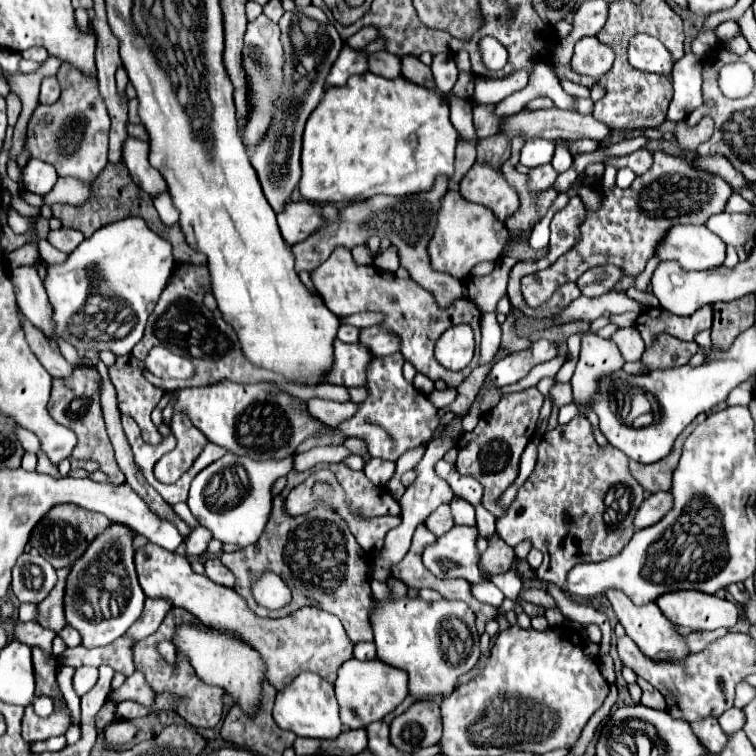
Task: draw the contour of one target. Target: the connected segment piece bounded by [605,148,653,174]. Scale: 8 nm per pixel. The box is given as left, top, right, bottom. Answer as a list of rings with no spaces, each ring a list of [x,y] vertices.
[[[643,148],[643,150],[637,150],[637,152],[633,152],[633,154],[629,154],[629,156],[621,156],[621,158],[607,158],[607,160],[605,160],[605,164],[607,164],[607,162],[615,164],[617,168],[629,166],[635,174],[643,174],[643,172],[651,166],[653,156],[651,156],[651,152],[649,152],[647,148]]]

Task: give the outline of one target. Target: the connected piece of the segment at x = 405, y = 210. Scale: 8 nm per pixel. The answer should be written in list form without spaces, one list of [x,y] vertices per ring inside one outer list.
[[[439,178],[439,182],[435,182],[435,190],[429,190],[427,194],[411,194],[411,196],[403,196],[403,198],[375,196],[375,198],[367,198],[363,202],[353,202],[353,204],[341,208],[337,222],[323,224],[315,234],[311,234],[309,238],[305,238],[303,242],[299,242],[291,248],[291,252],[295,256],[295,272],[299,274],[305,270],[311,274],[317,266],[321,266],[331,256],[331,252],[337,246],[355,248],[357,244],[367,244],[367,240],[371,236],[389,238],[391,246],[395,246],[399,252],[401,266],[407,268],[407,272],[411,274],[411,280],[417,282],[427,292],[431,292],[435,302],[439,304],[439,308],[449,308],[455,300],[465,296],[463,282],[455,282],[451,276],[431,270],[429,258],[427,258],[427,242],[431,240],[431,234],[435,230],[439,200],[445,192],[447,192],[447,178]]]

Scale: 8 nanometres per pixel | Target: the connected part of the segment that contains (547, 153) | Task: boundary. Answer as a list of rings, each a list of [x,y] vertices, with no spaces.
[[[529,138],[521,148],[521,164],[527,168],[537,168],[541,164],[551,162],[555,152],[555,142],[545,138]]]

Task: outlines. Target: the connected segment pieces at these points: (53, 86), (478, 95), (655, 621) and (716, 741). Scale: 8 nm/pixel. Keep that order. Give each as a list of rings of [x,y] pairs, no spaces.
[[[47,76],[41,83],[39,103],[52,104],[59,100],[59,96],[61,96],[61,88],[59,88],[57,78],[55,76]]]
[[[517,70],[505,78],[475,78],[475,94],[471,104],[497,104],[513,92],[527,86],[527,70]]]
[[[609,588],[605,592],[605,596],[609,598],[609,602],[611,602],[611,606],[613,606],[615,614],[617,614],[617,620],[623,624],[627,636],[637,642],[637,646],[643,650],[643,654],[647,654],[649,658],[655,658],[655,660],[663,660],[663,658],[679,660],[679,658],[685,658],[689,654],[687,644],[675,632],[673,624],[669,622],[669,618],[663,616],[663,612],[659,610],[659,606],[655,602],[649,602],[649,604],[643,604],[643,606],[635,606],[631,602],[631,598],[625,592],[617,590],[617,588]]]
[[[707,716],[707,718],[703,718],[703,720],[691,722],[691,728],[693,728],[695,736],[699,738],[699,742],[701,742],[703,746],[707,746],[707,750],[709,750],[711,754],[719,754],[719,750],[723,750],[725,742],[727,742],[727,734],[719,728],[717,718]]]

